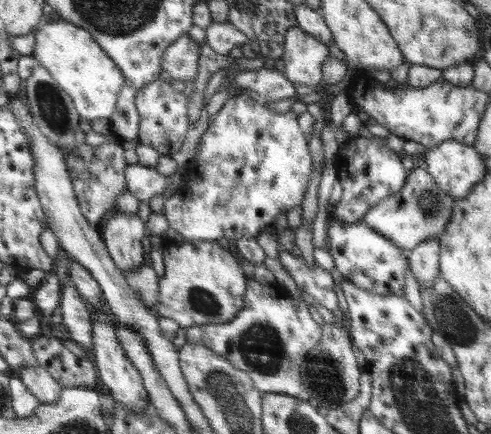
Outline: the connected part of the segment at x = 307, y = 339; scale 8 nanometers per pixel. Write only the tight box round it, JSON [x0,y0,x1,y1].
[186,279,322,401]

